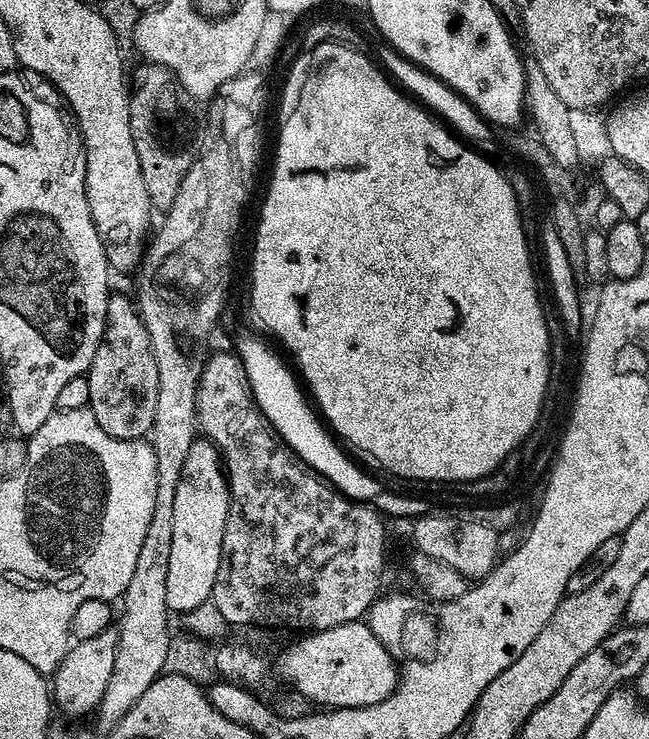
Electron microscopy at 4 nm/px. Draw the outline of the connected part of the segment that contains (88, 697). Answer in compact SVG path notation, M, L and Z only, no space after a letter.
M115 627L102 630L102 634L94 634L94 638L73 643L50 680L55 707L59 711L61 708L68 716L88 716L91 712L93 715L100 707L102 694L106 694L118 648L119 634Z

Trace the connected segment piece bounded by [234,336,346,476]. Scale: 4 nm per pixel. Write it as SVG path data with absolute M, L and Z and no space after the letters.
M244 336L235 341L234 351L246 366L246 374L250 378L250 386L258 406L266 414L266 418L278 430L278 434L295 450L306 463L318 474L324 476L324 440L332 440L328 448L332 448L332 456L345 456L343 447L334 439L333 433L318 419L313 405L300 393L301 385L294 375L293 369L283 364L262 341L256 336Z

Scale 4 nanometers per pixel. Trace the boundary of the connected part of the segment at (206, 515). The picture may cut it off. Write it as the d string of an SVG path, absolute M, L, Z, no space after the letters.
M196 438L186 453L181 477L174 494L174 520L171 535L170 566L167 567L166 606L169 613L187 614L209 603L218 578L218 566L222 562L222 538L226 530L226 518L230 510L228 478L220 451L207 438Z

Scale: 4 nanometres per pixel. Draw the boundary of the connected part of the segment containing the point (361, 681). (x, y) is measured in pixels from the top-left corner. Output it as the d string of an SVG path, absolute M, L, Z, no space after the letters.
M355 620L342 626L327 628L321 632L309 631L301 640L296 640L280 657L274 660L274 672L277 672L294 691L308 700L313 700L313 705L323 706L325 709L334 708L361 708L374 706L374 702L382 702L390 698L396 688L398 679L398 660L391 652L378 642L378 638L370 630L366 622Z

